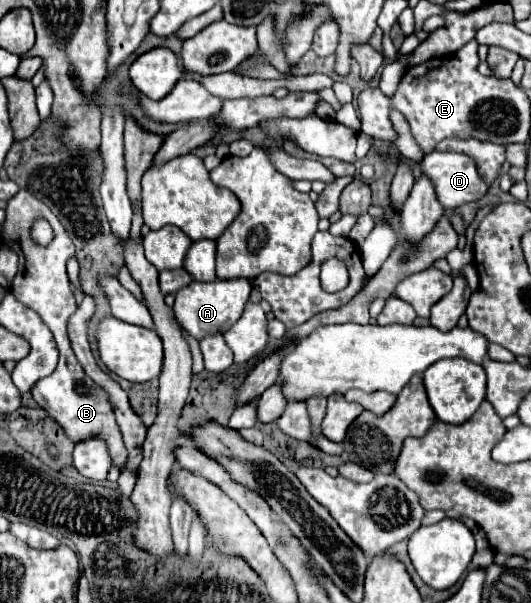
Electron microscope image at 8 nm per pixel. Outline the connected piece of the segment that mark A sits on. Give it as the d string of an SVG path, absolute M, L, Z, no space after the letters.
M244 278L236 280L214 280L214 282L192 282L184 290L176 292L176 302L174 302L174 314L178 322L188 330L190 336L194 338L204 338L206 334L222 334L228 330L244 310L244 304L248 302L250 296L250 282Z

